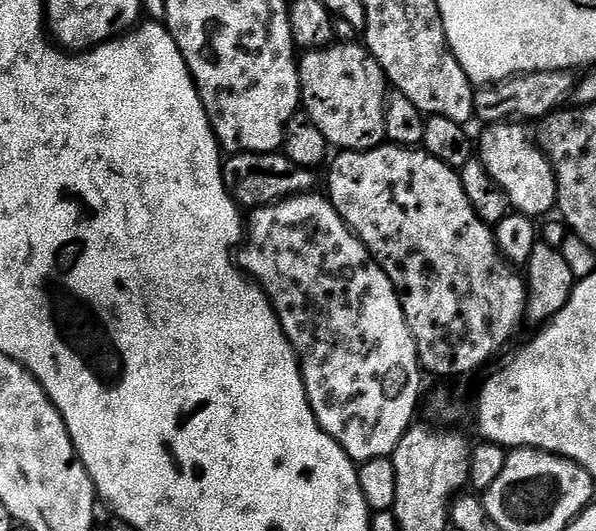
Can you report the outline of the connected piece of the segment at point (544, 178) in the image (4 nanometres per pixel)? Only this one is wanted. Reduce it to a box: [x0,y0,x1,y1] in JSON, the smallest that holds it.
[478,121,556,219]

